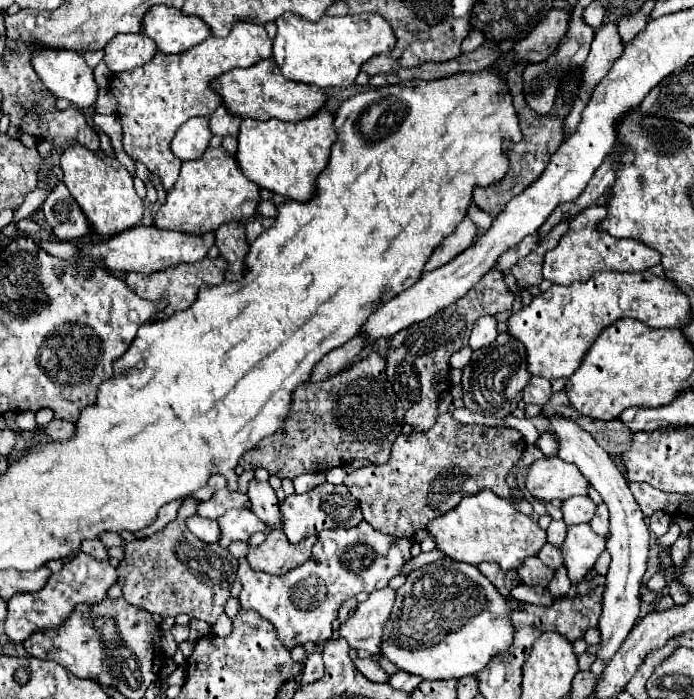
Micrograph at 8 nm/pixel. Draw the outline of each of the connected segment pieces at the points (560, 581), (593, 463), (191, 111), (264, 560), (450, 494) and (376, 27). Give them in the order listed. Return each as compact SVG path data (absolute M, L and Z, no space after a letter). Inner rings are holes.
M559 567L559 569L555 570L553 579L549 583L549 592L555 599L559 599L559 597L567 595L569 585L571 585L571 581L567 577L567 569Z
M551 415L549 419L549 433L553 433L559 441L559 457L563 461L569 461L581 469L581 475L601 493L605 505L611 513L611 529L607 539L607 551L611 553L611 565L607 573L605 593L603 593L603 613L599 619L599 631L601 631L601 643L597 657L609 661L629 631L635 627L639 617L639 587L643 583L645 563L647 563L647 551L649 551L649 529L645 525L645 517L641 507L637 505L633 493L627 487L627 479L621 473L621 469L611 461L611 457L599 447L599 443L575 421L567 421L561 415Z
M235 23L225 39L209 37L197 47L179 53L157 53L155 59L133 71L115 73L109 83L109 91L117 99L117 115L123 125L125 151L141 161L153 175L159 177L165 191L169 191L177 177L181 161L171 153L171 139L175 131L191 117L209 117L223 101L211 89L211 81L219 75L237 69L251 67L257 61L271 57L271 39L267 31L255 23Z
M271 529L261 545L249 547L247 561L255 571L283 575L311 557L311 547L315 545L315 541L317 537L307 537L293 545L287 541L281 529Z
M451 413L439 415L435 427L429 431L413 431L409 435L401 433L393 443L391 457L383 465L367 465L345 477L345 487L359 501L363 519L367 523L391 537L413 537L417 531L425 529L427 523L443 513L455 509L463 497L475 495L481 489L491 489L495 495L511 499L511 489L505 483L505 475L519 461L523 453L523 437L515 429L507 427L485 427L485 425L459 425Z
M283 13L277 21L277 37L273 41L273 59L281 73L299 83L317 85L321 89L351 87L355 83L361 65L379 53L389 53L395 47L395 35L391 25L377 13L329 17L309 23L295 13Z

